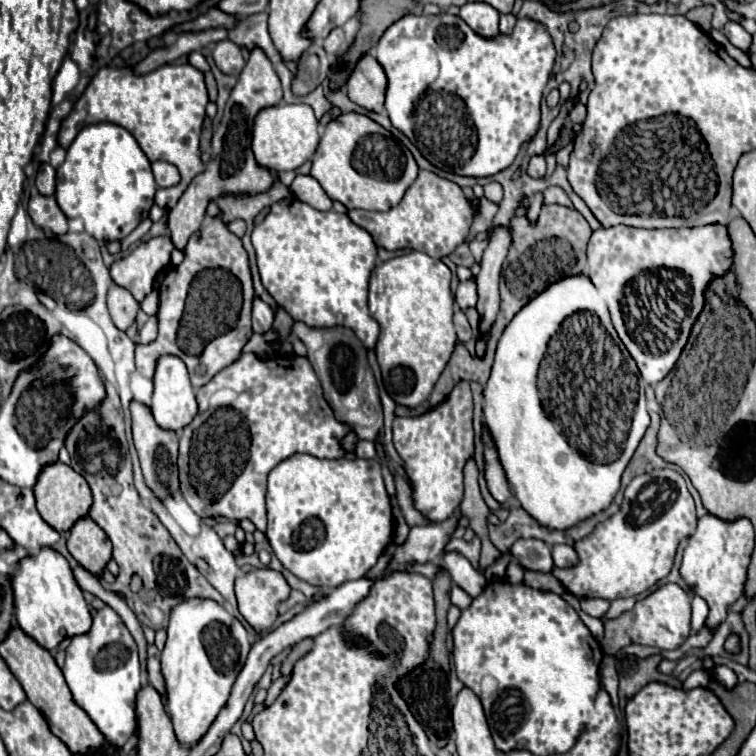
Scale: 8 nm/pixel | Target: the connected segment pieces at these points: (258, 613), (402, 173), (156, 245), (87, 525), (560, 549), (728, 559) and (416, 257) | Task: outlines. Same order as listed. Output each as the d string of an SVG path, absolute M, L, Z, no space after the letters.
M255 568L235 580L239 612L257 630L267 632L277 620L277 606L291 594L285 576L273 568Z
M343 112L331 120L311 158L311 176L331 200L339 200L349 210L389 210L397 206L405 190L415 182L417 172L419 166L413 154L389 130L359 112Z
M169 234L141 242L133 252L111 266L111 278L141 302L153 290L157 272L169 266L171 252L173 240L169 240Z
M89 516L81 518L71 528L67 548L71 556L95 578L103 576L103 570L111 560L111 542L107 534Z
M561 544L561 546L553 546L553 562L557 568L571 568L573 564L577 564L577 552L573 546Z
M711 514L699 518L697 530L689 538L689 544L683 552L681 578L687 582L687 586L691 586L697 596L701 596L709 604L707 626L719 626L727 616L727 608L743 594L747 566L754 546L755 531L747 518L735 522L725 522Z
M419 250L379 262L369 280L369 312L381 326L375 354L389 396L397 404L419 406L429 398L457 342L451 322L451 270Z

